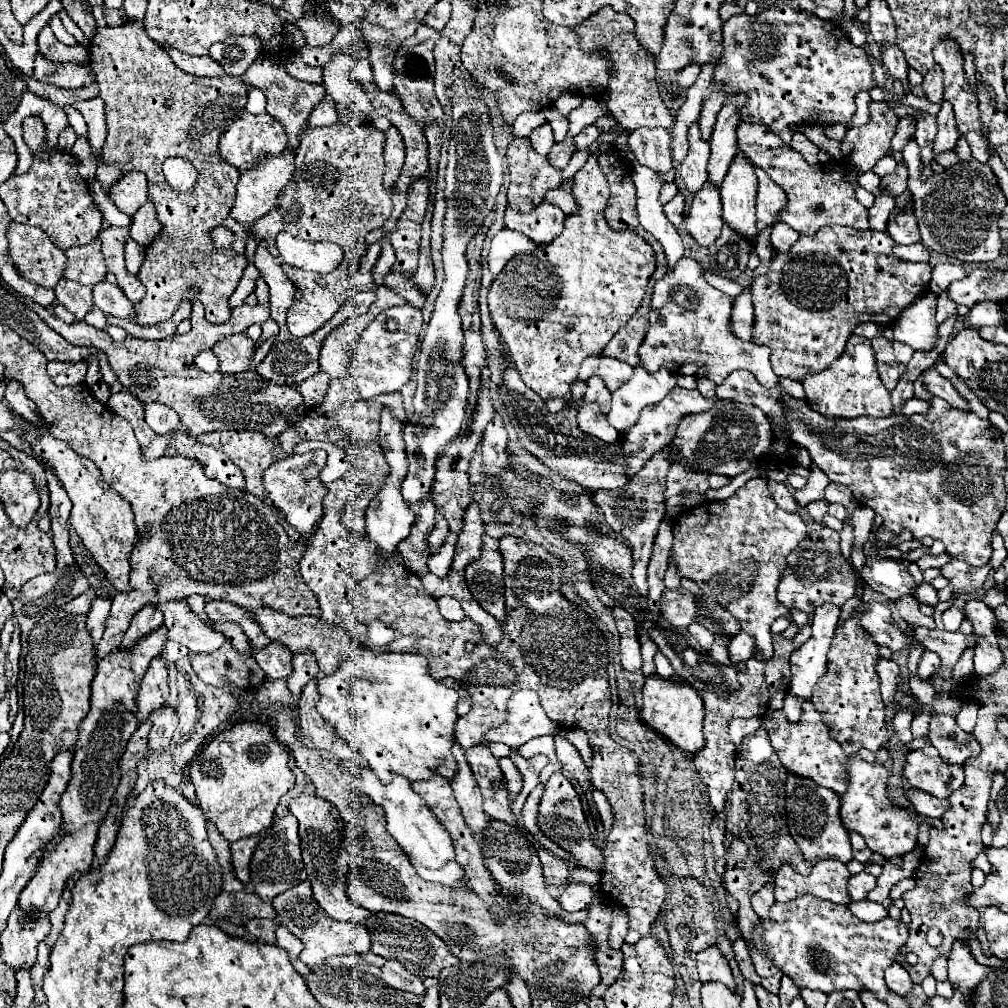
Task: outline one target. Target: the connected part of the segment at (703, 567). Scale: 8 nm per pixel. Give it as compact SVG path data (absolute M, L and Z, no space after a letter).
M751 478L745 486L741 486L735 496L719 502L703 502L701 506L683 510L681 516L673 518L673 548L671 554L679 568L679 576L687 576L699 584L699 588L723 608L727 608L739 622L745 632L755 636L757 650L763 660L769 660L773 654L771 644L771 624L779 618L791 618L789 608L781 606L777 600L777 584L781 582L781 572L785 570L785 556L801 544L807 536L807 526L799 514L791 514L781 510L767 490L765 478Z

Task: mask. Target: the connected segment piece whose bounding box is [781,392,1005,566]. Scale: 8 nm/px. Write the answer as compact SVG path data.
M781 392L781 398L785 400L785 420L789 420L789 436L795 444L805 446L811 454L811 460L815 466L819 466L833 482L845 484L847 488L851 488L853 496L857 498L859 504L873 508L877 514L883 516L883 530L877 534L879 540L883 542L891 542L893 536L897 536L903 528L911 530L915 538L923 538L923 536L931 536L935 540L941 540L947 546L947 552L953 558L963 558L963 562L971 564L971 566L983 566L989 562L991 558L991 532L997 526L997 520L1005 508L1005 486L1003 486L1003 474L1005 474L1005 444L1003 444L1003 434L987 420L979 420L973 412L961 412L957 408L953 408L951 404L947 404L941 398L933 398L933 408L927 414L913 414L913 416L889 416L889 418L855 418L855 420L829 420L825 416L821 416L819 412L813 412L809 408L809 404L803 398L793 398L787 392Z

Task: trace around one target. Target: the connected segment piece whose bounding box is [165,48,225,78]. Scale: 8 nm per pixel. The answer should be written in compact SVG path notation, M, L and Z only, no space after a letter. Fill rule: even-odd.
M165 48L167 54L173 58L173 62L183 70L183 72L189 72L193 76L207 76L207 78L215 78L215 76L223 76L223 68L221 64L217 64L211 56L201 56L201 58L195 58L195 56L187 56L183 52L177 52L175 48Z

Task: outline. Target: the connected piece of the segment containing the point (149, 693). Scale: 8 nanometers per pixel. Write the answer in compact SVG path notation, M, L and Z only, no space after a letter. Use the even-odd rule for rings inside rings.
M155 656L149 664L149 670L145 674L145 678L141 680L141 688L139 688L139 696L137 696L137 718L143 722L147 720L147 716L159 708L165 698L169 696L169 670L167 670L167 662L161 656Z

